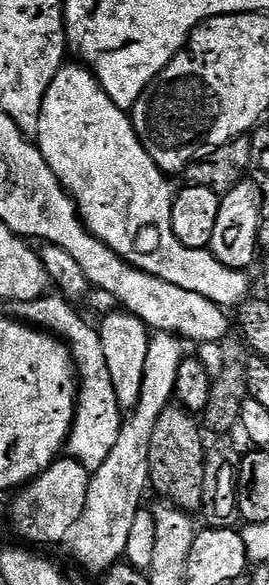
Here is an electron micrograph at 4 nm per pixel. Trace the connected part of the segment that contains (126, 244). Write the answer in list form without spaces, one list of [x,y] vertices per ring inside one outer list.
[[[84,65],[69,66],[62,66],[61,72],[55,77],[55,81],[51,81],[43,97],[35,142],[41,148],[47,165],[51,165],[51,173],[55,173],[65,190],[73,196],[73,202],[77,204],[77,214],[84,221],[85,228],[135,269],[151,273],[151,277],[159,277],[171,285],[179,285],[179,289],[191,289],[191,293],[199,293],[199,297],[207,297],[207,301],[220,307],[240,307],[251,295],[248,279],[250,276],[244,271],[224,267],[213,256],[212,251],[191,249],[183,245],[179,237],[175,237],[175,187],[165,180],[168,179],[166,172],[160,171],[155,161],[151,161],[147,149],[143,149],[135,133],[132,118],[121,111],[119,105],[111,101],[111,97],[107,97],[92,71]]]

